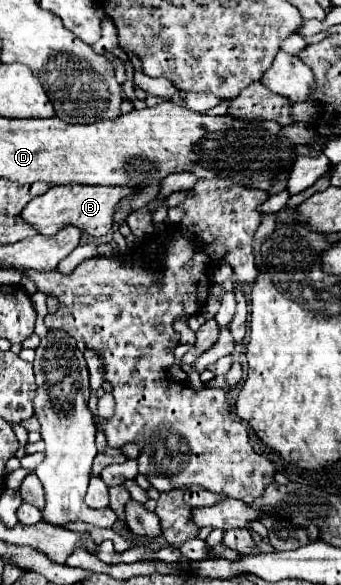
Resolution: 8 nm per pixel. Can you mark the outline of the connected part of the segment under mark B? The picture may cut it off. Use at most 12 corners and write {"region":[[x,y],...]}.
{"region":[[56,185],[22,219],[42,235],[78,225],[92,237],[132,189]]}

